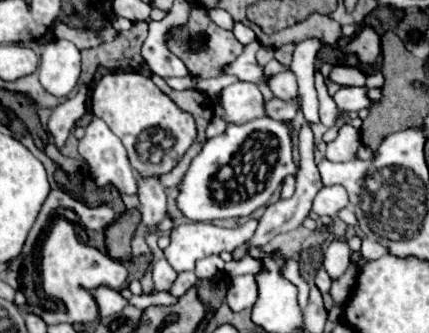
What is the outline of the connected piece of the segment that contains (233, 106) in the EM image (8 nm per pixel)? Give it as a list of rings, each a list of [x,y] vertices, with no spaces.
[[[237,81],[221,91],[221,101],[215,107],[215,115],[227,123],[245,123],[255,117],[263,117],[263,95],[255,83]]]

